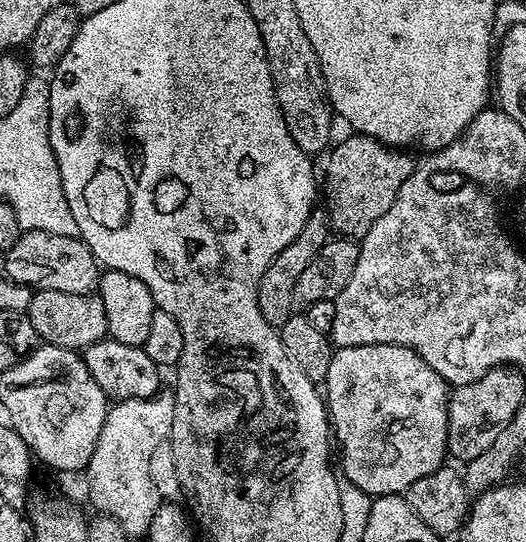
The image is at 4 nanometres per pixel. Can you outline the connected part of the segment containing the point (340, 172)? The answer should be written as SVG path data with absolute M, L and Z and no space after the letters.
M347 135L351 136L330 149L325 211L332 233L343 238L361 238L369 234L369 230L373 230L373 222L393 206L393 198L397 198L397 190L401 190L401 182L413 174L417 160L410 156L410 151L393 148L368 136Z

